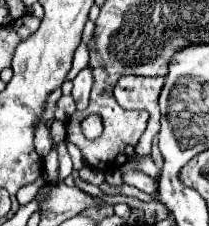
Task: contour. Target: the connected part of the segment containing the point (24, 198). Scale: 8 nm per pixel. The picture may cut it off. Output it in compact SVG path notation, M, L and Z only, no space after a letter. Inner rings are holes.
M44 172L43 175L41 175L37 181L35 181L35 183L24 186L22 189L20 189L16 194L19 204L25 205L33 200L40 187L45 185L47 182L47 175Z

